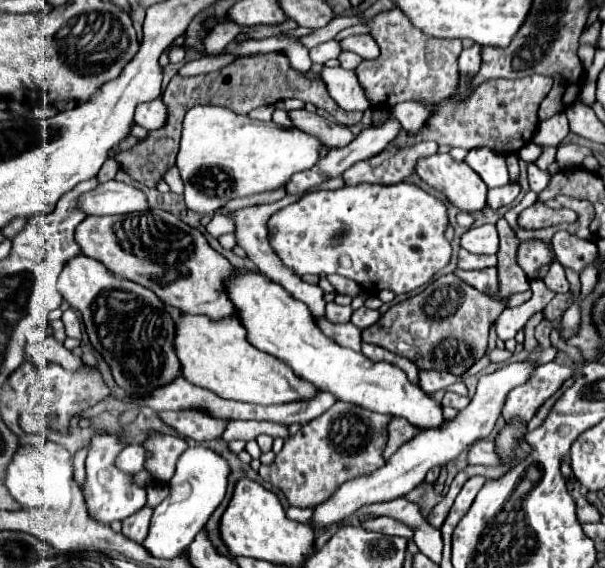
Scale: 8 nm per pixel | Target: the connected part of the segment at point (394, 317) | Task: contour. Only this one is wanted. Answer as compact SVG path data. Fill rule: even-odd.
M450 273L432 281L422 293L392 305L376 325L362 331L362 339L410 359L420 371L448 371L460 377L486 355L488 329L502 311L502 303ZM400 343L416 347L400 347Z

